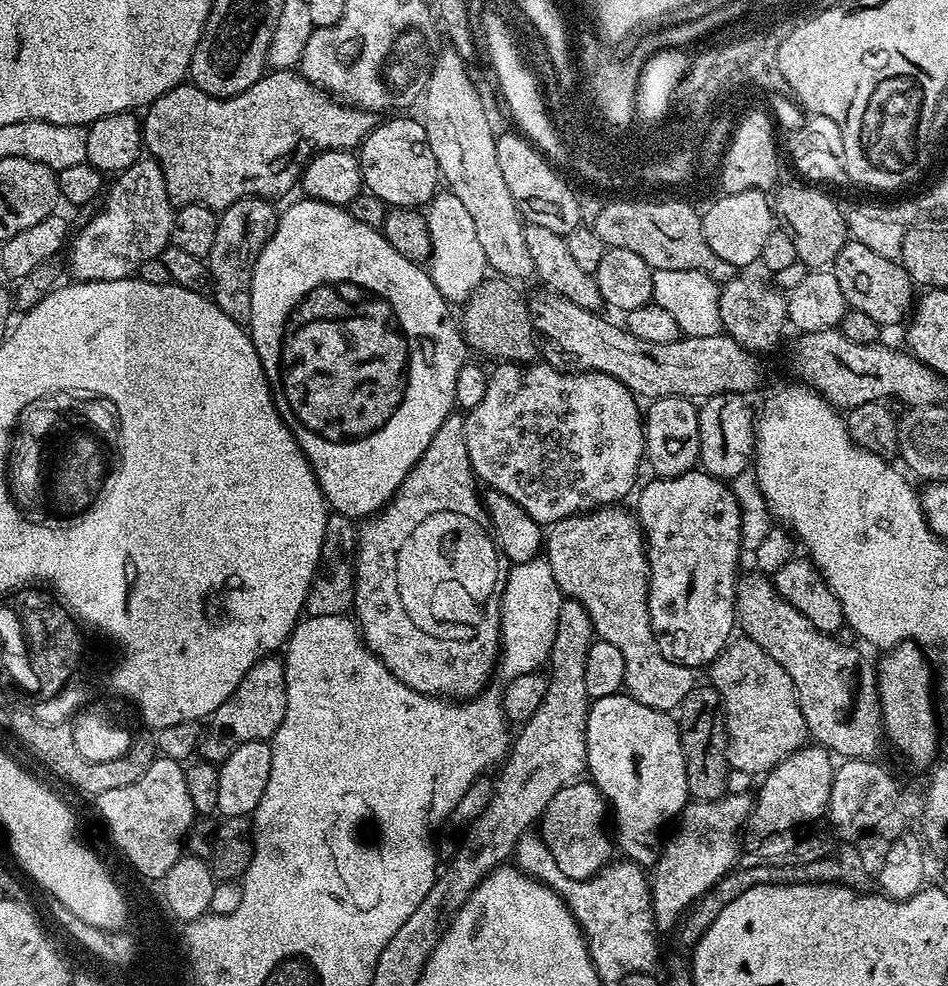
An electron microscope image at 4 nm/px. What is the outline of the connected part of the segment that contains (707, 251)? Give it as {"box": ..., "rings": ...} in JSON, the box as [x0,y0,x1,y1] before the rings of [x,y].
{"box":[592,198,738,284],"rings":[[[616,198],[614,202],[608,203],[592,222],[592,227],[598,238],[601,238],[605,247],[622,248],[631,250],[644,262],[655,270],[694,270],[702,271],[719,284],[725,284],[737,279],[738,269],[730,262],[725,262],[714,254],[710,244],[706,242],[705,232],[702,230],[703,217],[696,212],[689,201],[675,199],[657,200],[628,200],[632,198]]]}

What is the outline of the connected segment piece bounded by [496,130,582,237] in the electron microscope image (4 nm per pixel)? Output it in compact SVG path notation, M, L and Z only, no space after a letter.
M510 130L505 136L497 135L496 153L498 170L502 170L502 178L506 178L506 190L510 190L521 217L527 223L546 226L546 230L554 230L562 237L567 237L569 232L581 227L580 204L576 201L571 186L535 145Z

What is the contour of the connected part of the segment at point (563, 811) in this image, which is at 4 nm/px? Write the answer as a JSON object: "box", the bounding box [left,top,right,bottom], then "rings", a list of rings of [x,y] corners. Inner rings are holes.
{"box":[538,782,614,880],"rings":[[[584,782],[568,784],[562,790],[558,790],[554,798],[550,798],[550,806],[546,806],[544,815],[538,821],[538,832],[546,842],[550,854],[554,854],[558,870],[562,870],[566,878],[588,880],[597,872],[601,872],[613,859],[614,844],[609,833],[608,836],[604,833],[604,816],[606,820],[604,796],[596,789],[595,784],[580,783]]]}

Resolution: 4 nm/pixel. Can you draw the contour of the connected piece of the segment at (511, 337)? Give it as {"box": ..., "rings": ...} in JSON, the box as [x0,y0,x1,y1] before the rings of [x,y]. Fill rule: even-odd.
{"box":[460,278,538,363],"rings":[[[488,278],[481,282],[463,303],[464,312],[462,318],[460,317],[461,333],[468,347],[475,353],[485,352],[488,356],[498,358],[497,360],[507,360],[509,363],[533,363],[537,359],[536,340],[538,341],[538,336],[532,324],[532,316],[529,314],[529,303],[518,292],[519,287],[515,283],[506,278],[492,279],[496,280]]]}

